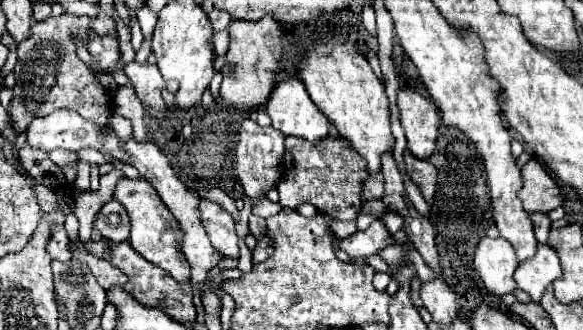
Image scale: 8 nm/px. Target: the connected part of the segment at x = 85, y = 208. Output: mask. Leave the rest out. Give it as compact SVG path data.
M111 171L105 177L101 177L101 187L97 193L83 191L81 195L77 195L77 209L73 209L73 215L79 219L79 237L83 241L91 239L91 223L93 223L97 211L109 199L113 199L113 189L121 177L123 177L121 171Z

